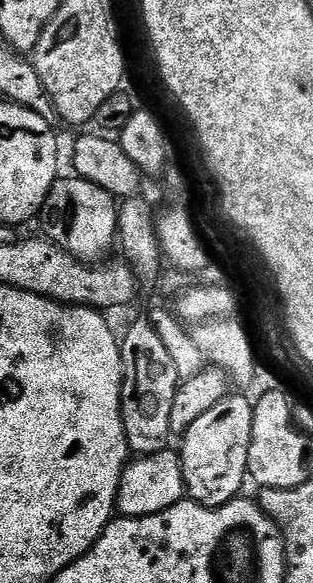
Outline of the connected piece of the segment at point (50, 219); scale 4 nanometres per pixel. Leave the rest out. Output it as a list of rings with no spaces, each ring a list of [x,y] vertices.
[[[77,176],[69,177],[59,177],[48,192],[48,200],[42,205],[40,215],[41,233],[79,262],[101,263],[107,257],[105,254],[116,246],[119,203],[104,192],[104,188],[96,188],[96,184]]]

